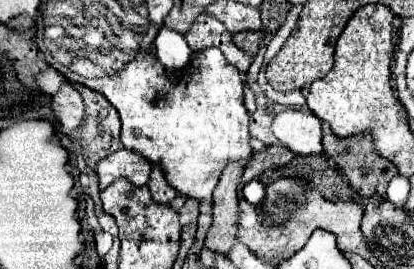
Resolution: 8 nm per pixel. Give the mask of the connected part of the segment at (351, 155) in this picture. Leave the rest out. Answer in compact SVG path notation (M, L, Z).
M323 123L323 153L345 173L345 177L349 179L349 185L353 187L353 191L359 197L369 197L375 191L383 195L389 181L397 175L395 165L377 155L377 151L373 149L373 139L369 137L369 133L359 133L359 135L341 139L341 137L333 135L333 131L329 129L327 123Z

